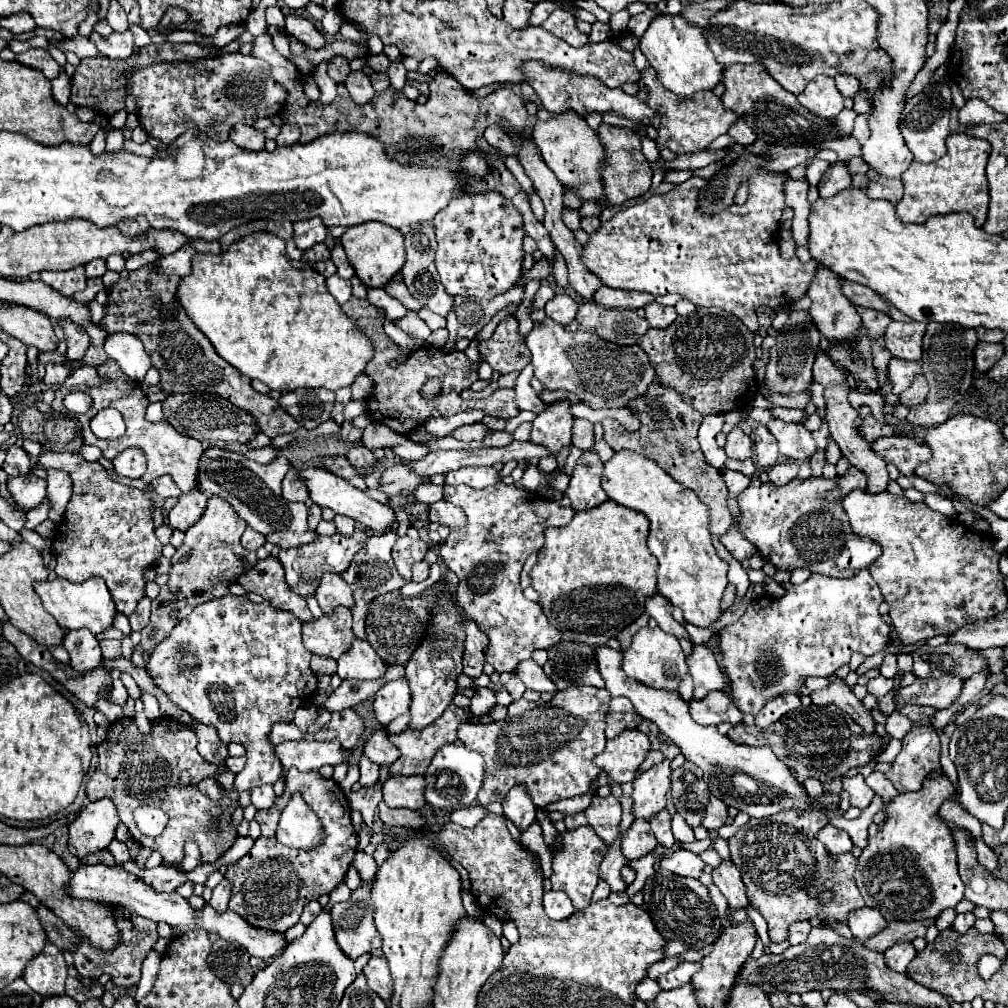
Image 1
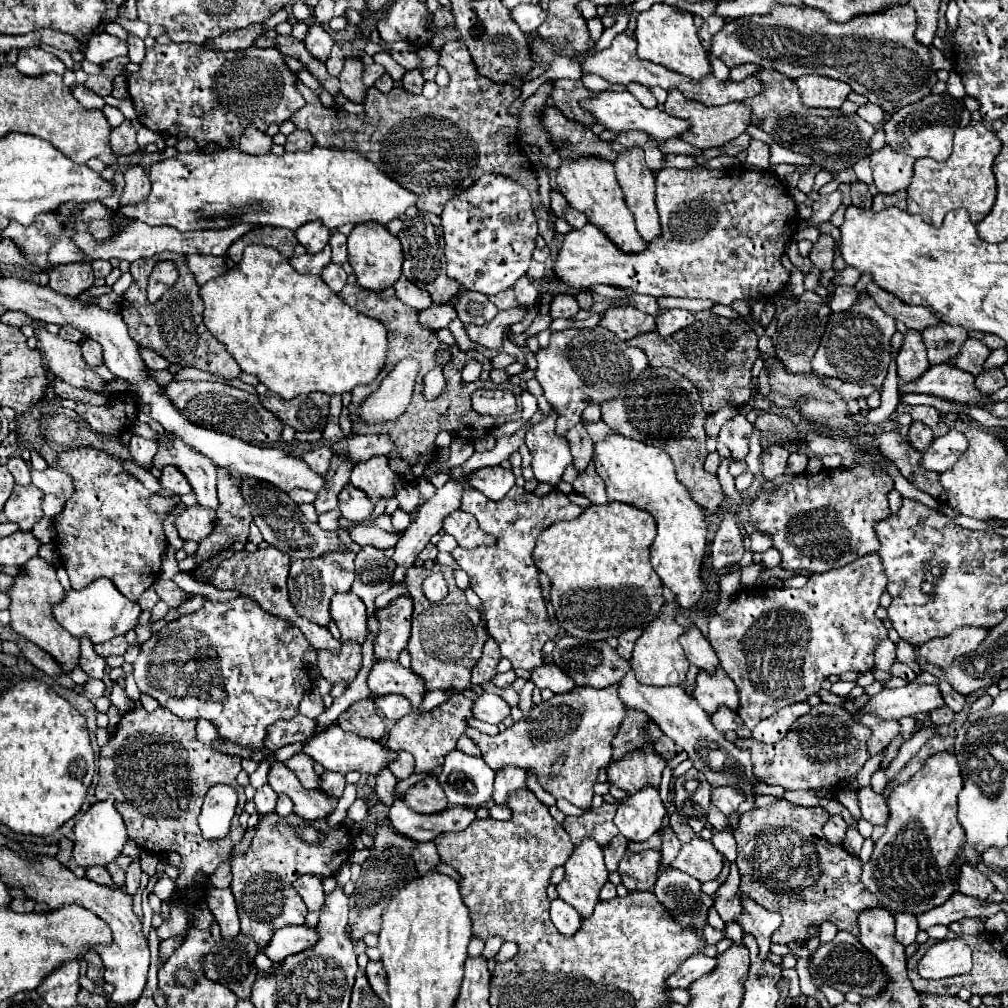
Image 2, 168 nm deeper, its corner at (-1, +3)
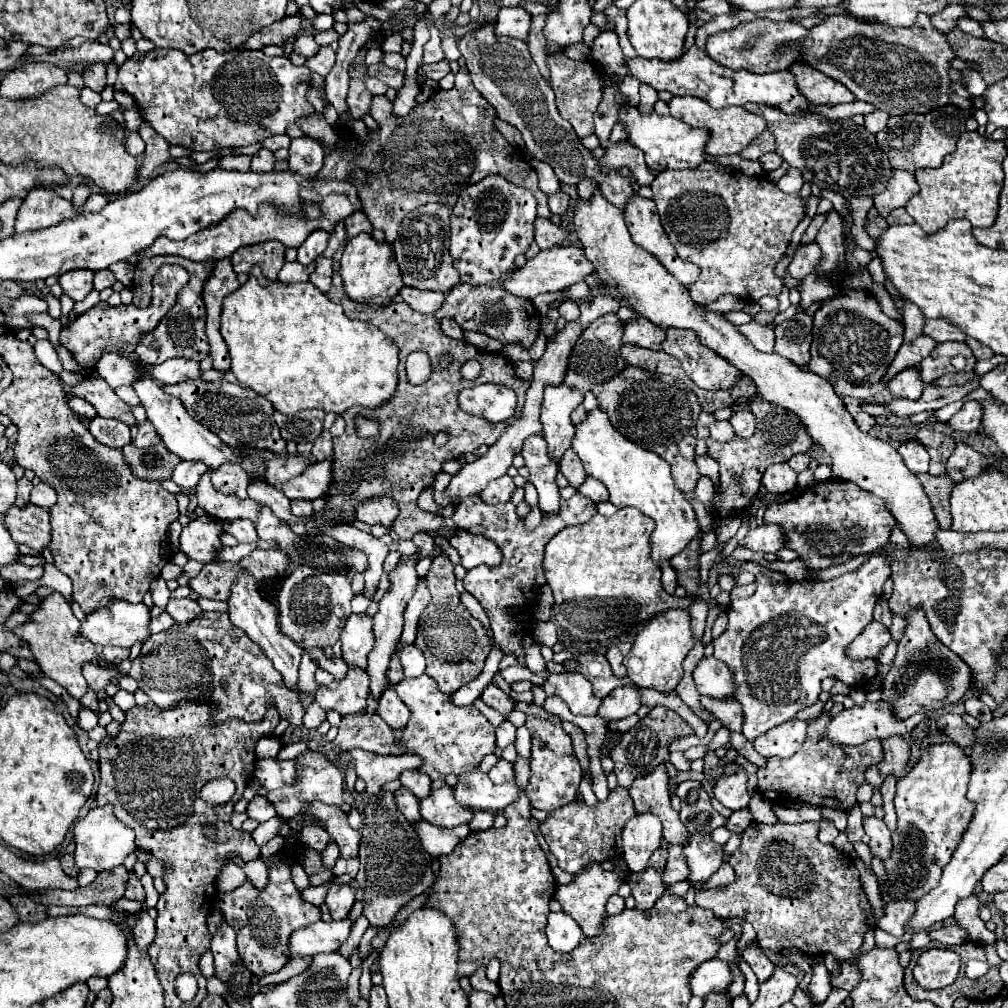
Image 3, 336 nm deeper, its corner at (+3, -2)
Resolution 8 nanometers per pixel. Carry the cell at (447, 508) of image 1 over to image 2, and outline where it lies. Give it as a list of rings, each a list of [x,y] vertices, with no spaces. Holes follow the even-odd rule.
[[[457,509],[453,511],[445,521],[443,521],[443,531],[451,537],[455,537],[457,545],[463,549],[473,549],[473,547],[481,547],[481,545],[493,545],[497,543],[497,539],[489,533],[483,533],[477,525],[477,521],[473,519],[473,515]]]

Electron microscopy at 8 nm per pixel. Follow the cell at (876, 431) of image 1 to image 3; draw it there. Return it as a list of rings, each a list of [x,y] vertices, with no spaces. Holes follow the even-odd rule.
[[[917,474],[917,478],[923,484],[925,494],[931,500],[933,514],[941,528],[951,528],[951,514],[949,514],[949,492],[953,488],[953,482],[949,476],[931,476],[931,474]]]

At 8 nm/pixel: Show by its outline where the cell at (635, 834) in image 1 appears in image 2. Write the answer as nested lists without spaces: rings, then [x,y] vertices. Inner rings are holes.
[[[641,851],[639,855],[623,857],[619,863],[619,875],[623,879],[623,885],[629,891],[649,891],[653,889],[653,883],[659,875],[659,861],[661,851]]]

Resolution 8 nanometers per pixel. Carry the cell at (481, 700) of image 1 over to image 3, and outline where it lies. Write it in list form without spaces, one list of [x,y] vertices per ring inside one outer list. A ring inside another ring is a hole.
[[[503,720],[497,728],[495,728],[495,734],[497,734],[497,748],[505,748],[507,744],[515,742],[515,726],[509,722],[509,720]]]

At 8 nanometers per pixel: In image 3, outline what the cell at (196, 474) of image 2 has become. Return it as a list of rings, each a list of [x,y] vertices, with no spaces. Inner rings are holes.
[[[205,472],[201,476],[199,486],[195,488],[195,496],[199,500],[199,508],[203,508],[209,516],[223,520],[223,522],[233,522],[237,518],[249,518],[253,522],[257,522],[257,514],[259,514],[259,504],[255,500],[237,500],[231,496],[221,496],[219,492],[215,492],[215,488],[211,486],[211,474]]]

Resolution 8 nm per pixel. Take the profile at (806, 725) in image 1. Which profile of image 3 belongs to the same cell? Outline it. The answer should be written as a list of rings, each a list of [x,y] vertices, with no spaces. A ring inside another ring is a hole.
[[[821,714],[807,724],[807,738],[801,750],[791,758],[767,758],[763,768],[757,768],[757,788],[767,800],[785,802],[801,800],[813,806],[829,806],[837,810],[849,810],[857,804],[855,792],[865,782],[865,770],[871,764],[883,760],[883,748],[879,740],[869,740],[859,746],[837,744],[825,736],[825,728],[831,722],[831,714]]]

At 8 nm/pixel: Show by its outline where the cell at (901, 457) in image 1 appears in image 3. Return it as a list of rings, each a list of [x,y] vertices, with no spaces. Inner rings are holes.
[[[957,442],[947,460],[947,476],[953,482],[961,482],[969,476],[977,476],[985,466],[989,466],[989,460],[985,456],[975,452],[969,444]]]

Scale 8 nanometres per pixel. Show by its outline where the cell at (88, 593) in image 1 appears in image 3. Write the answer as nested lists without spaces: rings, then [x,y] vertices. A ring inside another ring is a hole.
[[[111,600],[107,606],[99,606],[85,616],[79,636],[97,646],[131,648],[135,642],[145,642],[149,638],[149,620],[151,616],[145,604]]]

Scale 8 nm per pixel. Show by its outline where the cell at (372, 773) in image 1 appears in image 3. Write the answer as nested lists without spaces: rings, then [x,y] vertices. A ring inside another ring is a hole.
[[[399,788],[395,792],[395,804],[397,804],[397,810],[409,820],[409,822],[417,822],[421,818],[419,814],[419,808],[417,808],[417,798],[405,790],[405,788]]]

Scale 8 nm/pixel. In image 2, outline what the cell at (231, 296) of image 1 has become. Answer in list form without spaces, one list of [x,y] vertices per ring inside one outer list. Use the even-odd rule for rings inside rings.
[[[245,247],[243,259],[233,269],[201,287],[201,297],[205,301],[205,325],[221,343],[225,343],[241,371],[255,375],[283,399],[315,391],[343,395],[357,385],[369,385],[385,365],[387,329],[377,319],[371,319],[341,301],[335,291],[329,291],[321,275],[297,273],[289,265],[289,259],[279,255],[273,247]]]

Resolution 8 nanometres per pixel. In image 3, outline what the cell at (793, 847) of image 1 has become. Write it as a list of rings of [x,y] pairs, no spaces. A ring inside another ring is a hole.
[[[777,820],[775,824],[751,822],[741,834],[739,848],[731,854],[729,862],[735,870],[735,882],[725,891],[712,888],[695,896],[697,906],[711,910],[717,918],[745,918],[757,932],[761,948],[771,952],[799,950],[809,956],[833,954],[839,960],[851,958],[861,950],[863,934],[867,932],[867,918],[859,906],[859,872],[849,856],[835,846],[827,846],[817,838],[817,822],[787,824]]]

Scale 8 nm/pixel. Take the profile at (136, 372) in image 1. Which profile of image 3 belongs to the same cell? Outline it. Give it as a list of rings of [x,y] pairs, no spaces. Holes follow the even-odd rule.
[[[169,358],[161,364],[155,364],[149,368],[151,376],[161,384],[179,384],[189,378],[199,378],[199,362],[185,360],[185,358]]]

